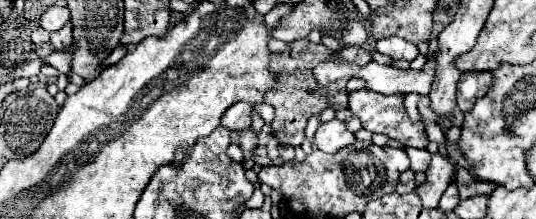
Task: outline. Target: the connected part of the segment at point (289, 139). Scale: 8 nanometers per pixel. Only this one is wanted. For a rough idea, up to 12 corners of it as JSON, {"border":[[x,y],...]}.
{"border":[[309,39],[273,53],[273,135],[301,145],[309,117],[347,109],[345,85],[319,85],[331,51]]}

